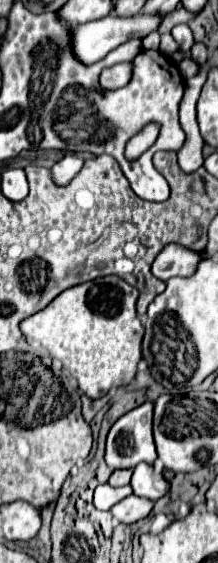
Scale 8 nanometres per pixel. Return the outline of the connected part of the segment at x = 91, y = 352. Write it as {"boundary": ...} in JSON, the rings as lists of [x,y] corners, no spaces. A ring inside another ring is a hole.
{"boundary":[[[102,276],[64,290],[42,312],[26,318],[20,328],[26,338],[40,342],[54,358],[62,360],[64,372],[78,380],[80,390],[88,398],[98,400],[110,388],[128,386],[136,378],[144,336],[136,302],[136,288],[118,276]]]}

